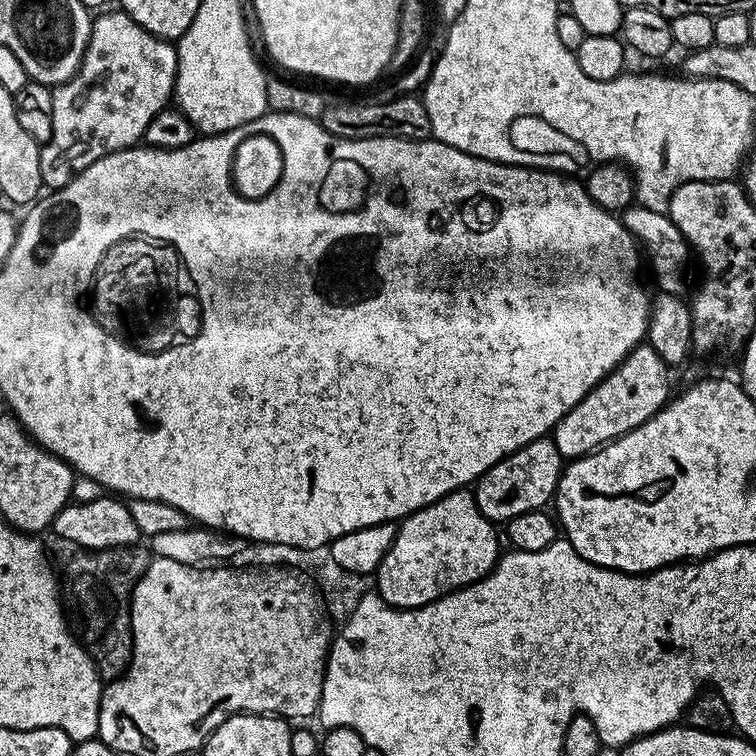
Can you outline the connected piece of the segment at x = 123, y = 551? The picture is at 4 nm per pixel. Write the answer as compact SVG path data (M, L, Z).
M133 546L130 548L111 548L110 550L94 550L89 552L87 550L80 550L75 553L77 556L72 560L72 572L76 575L76 600L80 603L80 608L84 611L84 617L80 621L75 621L74 632L78 637L80 645L88 651L88 657L96 663L96 667L105 681L111 682L123 676L124 669L127 668L128 663L132 660L132 591L134 586L142 578L142 574L147 570L150 563L150 555L144 549L144 546Z

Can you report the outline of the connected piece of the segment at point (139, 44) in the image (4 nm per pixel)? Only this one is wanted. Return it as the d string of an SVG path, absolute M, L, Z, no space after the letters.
M115 11L104 12L93 19L90 42L78 70L65 84L52 88L54 130L40 150L45 189L55 190L66 186L77 174L86 170L86 166L98 162L98 158L139 145L151 119L169 107L173 99L176 90L176 44L150 34L150 30L138 26L138 22L134 22L127 12Z

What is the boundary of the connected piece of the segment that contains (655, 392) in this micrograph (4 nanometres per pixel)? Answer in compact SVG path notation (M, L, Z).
M647 342L640 347L632 349L628 357L621 362L612 373L586 394L578 406L574 406L556 423L551 438L558 446L561 456L575 458L586 456L595 452L611 440L624 436L630 430L642 426L670 399L668 392L669 365L654 354L652 347Z

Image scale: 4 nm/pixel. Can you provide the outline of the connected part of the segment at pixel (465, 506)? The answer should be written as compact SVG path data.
M471 491L451 492L399 521L396 537L376 567L375 591L394 608L421 608L492 571L502 555L493 521L478 510Z

